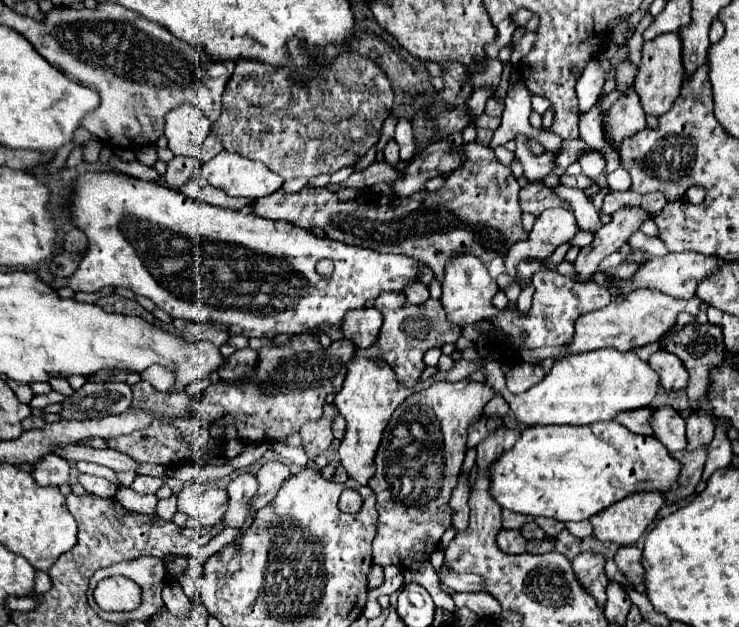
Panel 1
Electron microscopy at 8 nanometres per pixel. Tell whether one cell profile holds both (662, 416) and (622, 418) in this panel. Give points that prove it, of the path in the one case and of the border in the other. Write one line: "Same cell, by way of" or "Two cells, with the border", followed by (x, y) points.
Two cells, with the border (652, 408), (652, 415), (651, 418), (648, 420), (648, 424), (652, 427), (652, 436)

